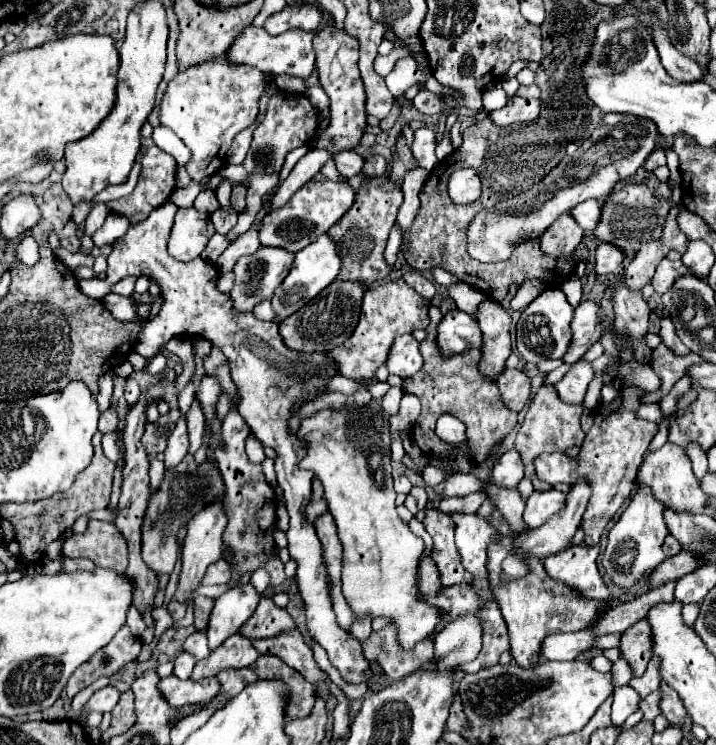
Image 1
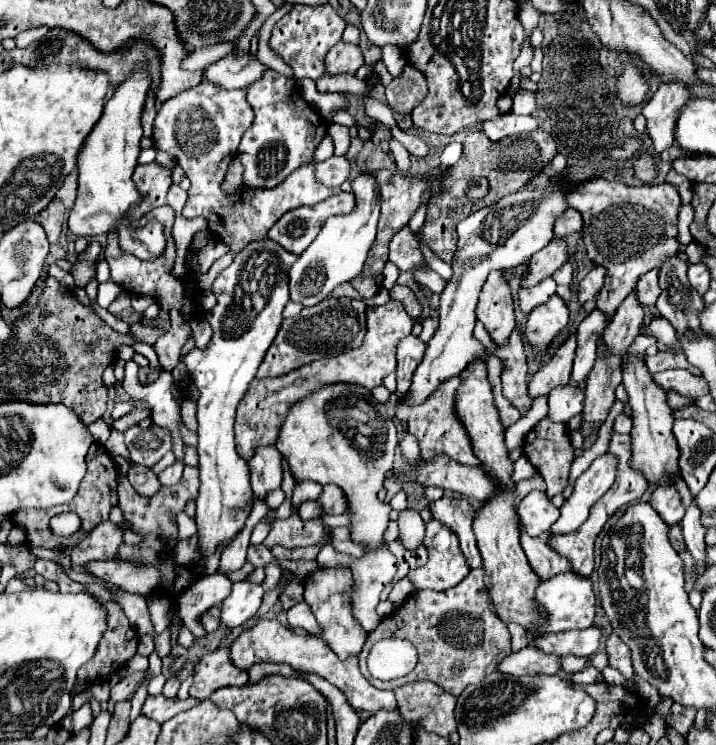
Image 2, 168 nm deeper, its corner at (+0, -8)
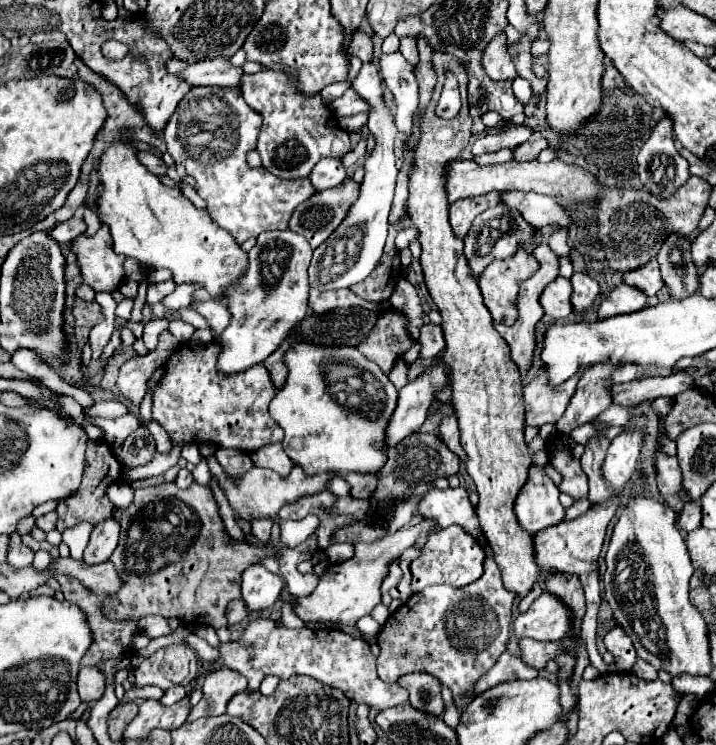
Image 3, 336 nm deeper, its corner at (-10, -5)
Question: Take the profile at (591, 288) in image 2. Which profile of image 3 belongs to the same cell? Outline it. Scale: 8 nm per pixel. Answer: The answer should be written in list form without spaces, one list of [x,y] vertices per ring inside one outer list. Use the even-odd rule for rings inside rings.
[[[574,271],[572,279],[572,297],[570,297],[570,303],[574,307],[574,311],[586,311],[592,307],[596,295],[600,293],[600,287],[594,279],[590,279],[586,273],[580,273],[580,271]]]

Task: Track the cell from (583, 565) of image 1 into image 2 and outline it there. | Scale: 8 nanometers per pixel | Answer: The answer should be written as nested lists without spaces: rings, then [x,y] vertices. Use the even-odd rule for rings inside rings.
[[[560,572],[556,578],[544,580],[536,590],[536,600],[546,610],[546,622],[540,626],[540,632],[560,632],[560,630],[572,630],[572,628],[590,628],[596,618],[596,596],[592,588],[592,580],[570,572]]]

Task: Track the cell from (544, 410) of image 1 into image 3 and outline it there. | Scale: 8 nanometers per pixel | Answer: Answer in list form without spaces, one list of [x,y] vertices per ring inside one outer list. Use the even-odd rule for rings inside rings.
[[[550,449],[550,463],[562,473],[562,483],[558,485],[558,489],[562,493],[568,493],[574,501],[582,499],[588,495],[588,479],[586,479],[586,473],[582,471],[580,463],[572,457],[572,453],[566,453],[566,451],[556,451],[556,449]]]

